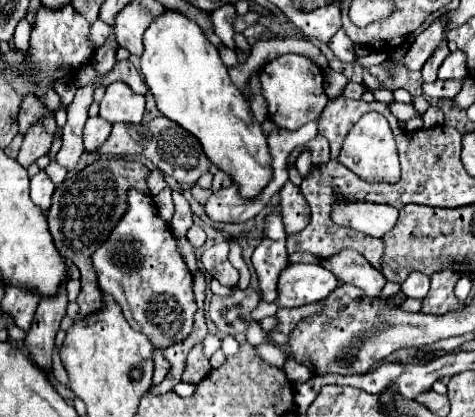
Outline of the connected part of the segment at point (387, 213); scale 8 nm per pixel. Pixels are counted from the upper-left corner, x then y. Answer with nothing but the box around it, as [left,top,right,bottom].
[332,201,398,237]

